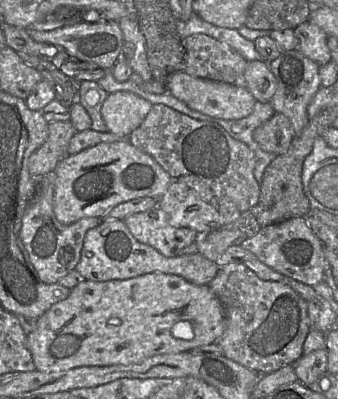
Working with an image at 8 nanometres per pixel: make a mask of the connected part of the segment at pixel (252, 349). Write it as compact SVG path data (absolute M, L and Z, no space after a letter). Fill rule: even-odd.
M227 263L218 266L218 271L208 286L224 309L225 330L216 343L226 358L255 371L258 375L265 375L285 365L295 364L303 356L303 344L310 331L307 303L288 285L262 280L241 263Z

